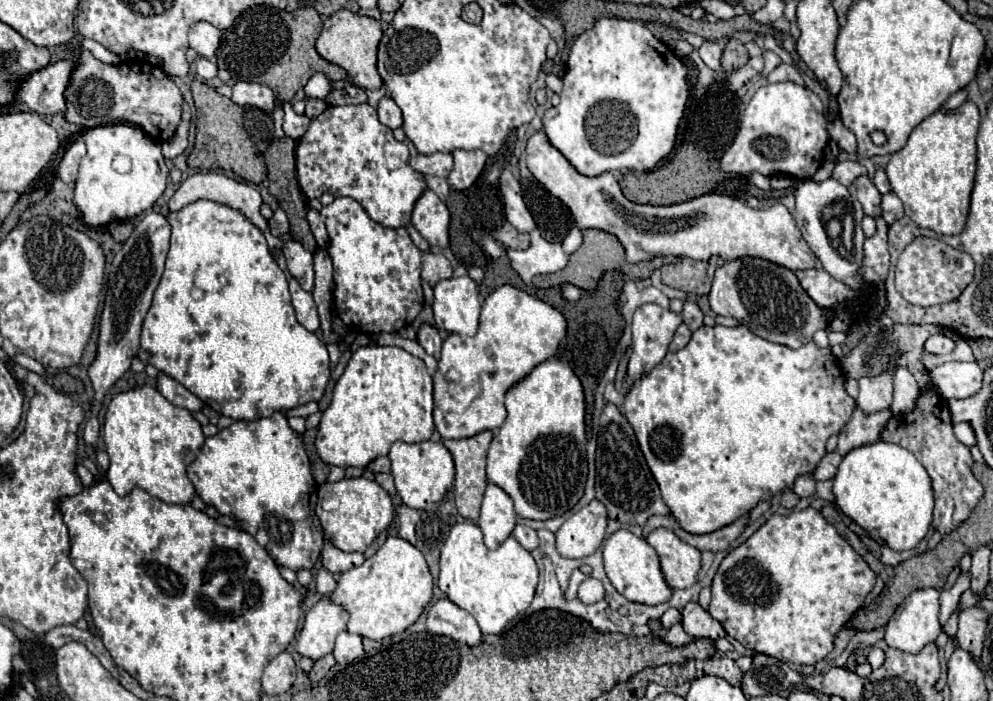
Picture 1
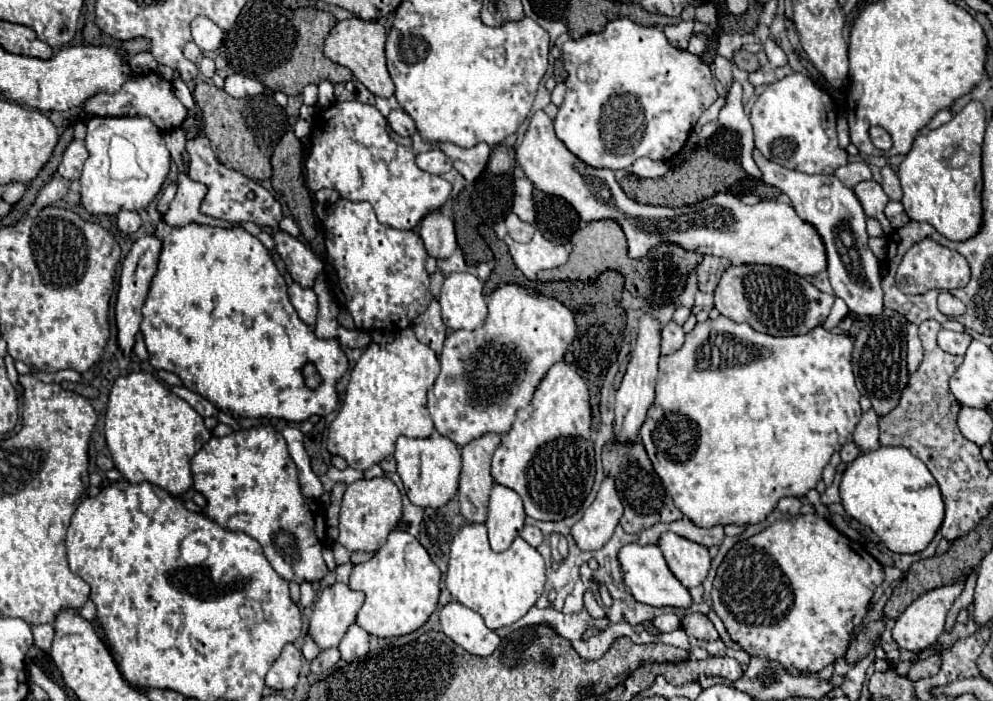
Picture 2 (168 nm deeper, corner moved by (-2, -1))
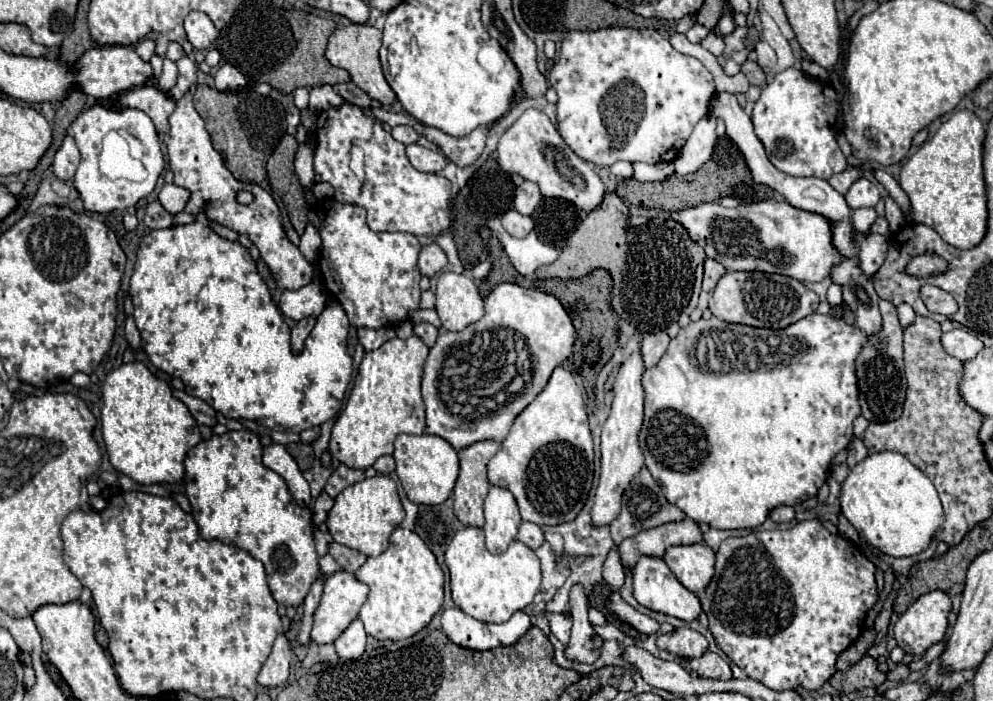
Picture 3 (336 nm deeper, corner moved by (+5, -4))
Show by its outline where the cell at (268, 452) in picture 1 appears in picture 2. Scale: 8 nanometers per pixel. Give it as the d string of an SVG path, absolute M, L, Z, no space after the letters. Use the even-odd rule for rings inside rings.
M268 425L252 427L246 431L234 431L224 437L212 437L190 461L194 489L206 497L204 515L228 531L242 531L254 537L268 557L274 571L286 581L320 581L328 575L328 567L322 559L322 545L326 539L326 521L318 503L306 499L300 491L298 471L288 455L284 437Z

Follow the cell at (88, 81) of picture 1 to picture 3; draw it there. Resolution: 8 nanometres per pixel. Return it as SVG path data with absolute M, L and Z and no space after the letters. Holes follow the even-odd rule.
M145 84L131 88L119 96L111 98L115 108L137 108L143 110L155 124L159 134L165 134L169 128L169 116L175 110L175 102L157 86Z

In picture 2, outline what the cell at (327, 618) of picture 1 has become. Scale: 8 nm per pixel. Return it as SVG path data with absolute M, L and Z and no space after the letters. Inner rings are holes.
M334 583L326 587L310 617L310 635L320 649L330 649L340 643L346 629L356 621L358 609L364 603L364 593L354 591L348 583Z

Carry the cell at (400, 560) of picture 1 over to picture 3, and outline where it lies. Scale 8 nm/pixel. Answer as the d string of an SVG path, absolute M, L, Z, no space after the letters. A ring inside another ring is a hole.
M397 528L383 554L367 558L355 578L369 586L369 596L359 610L365 632L377 640L405 640L423 630L443 604L443 570L425 542L409 530Z

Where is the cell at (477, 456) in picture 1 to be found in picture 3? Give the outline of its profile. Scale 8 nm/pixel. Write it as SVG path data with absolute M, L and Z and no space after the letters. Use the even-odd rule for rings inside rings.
M475 442L459 452L459 478L453 490L455 516L467 526L483 526L483 500L489 490L487 462L499 450L499 442Z

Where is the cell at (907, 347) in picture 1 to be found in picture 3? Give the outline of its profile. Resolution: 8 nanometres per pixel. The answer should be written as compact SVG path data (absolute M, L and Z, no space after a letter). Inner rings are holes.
M879 300L879 310L883 316L883 332L869 336L855 360L859 406L869 422L897 420L903 410L905 388L907 388L905 370L903 370L903 332L897 320L897 310L887 300Z

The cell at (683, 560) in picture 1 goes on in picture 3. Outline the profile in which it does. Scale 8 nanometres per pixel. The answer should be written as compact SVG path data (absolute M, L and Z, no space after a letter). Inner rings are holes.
M707 544L669 546L663 554L663 560L675 578L695 594L707 588L715 572L715 554Z

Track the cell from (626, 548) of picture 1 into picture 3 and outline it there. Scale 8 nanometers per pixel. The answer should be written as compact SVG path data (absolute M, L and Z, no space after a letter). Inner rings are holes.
M641 556L639 562L631 568L631 576L633 576L633 596L641 606L645 606L645 608L649 608L653 612L661 612L661 614L681 618L685 622L691 622L691 620L695 620L699 616L701 604L699 604L697 596L693 592L689 592L687 588L683 588L675 580L673 572L667 568L663 558Z

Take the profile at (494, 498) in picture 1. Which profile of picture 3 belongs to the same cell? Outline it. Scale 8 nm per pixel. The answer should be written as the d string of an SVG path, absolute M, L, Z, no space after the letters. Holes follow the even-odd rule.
M491 486L485 498L485 544L493 554L505 552L515 540L521 526L521 516L513 494L505 488Z

